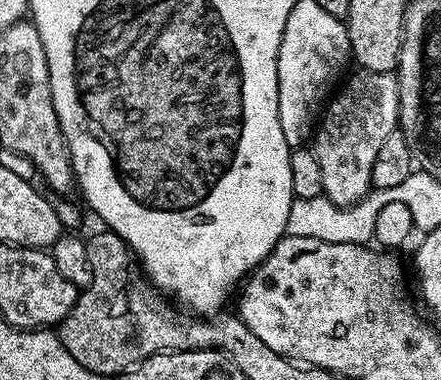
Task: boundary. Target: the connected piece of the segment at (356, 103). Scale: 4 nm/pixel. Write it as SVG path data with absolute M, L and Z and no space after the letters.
M365 69L349 77L342 82L343 90L341 85L334 94L335 102L333 97L326 106L313 133L317 163L321 163L323 193L339 206L357 204L373 188L373 163L377 163L377 153L399 123L399 79L394 72L374 73Z

